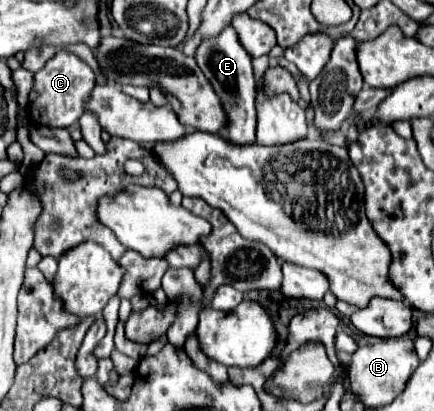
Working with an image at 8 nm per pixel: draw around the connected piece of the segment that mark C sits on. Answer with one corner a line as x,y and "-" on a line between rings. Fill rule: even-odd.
59,50
43,70
35,74
35,84
29,94
29,120
37,126
49,128
69,128
83,114
83,102
89,98
91,88
95,86
93,70
73,52

